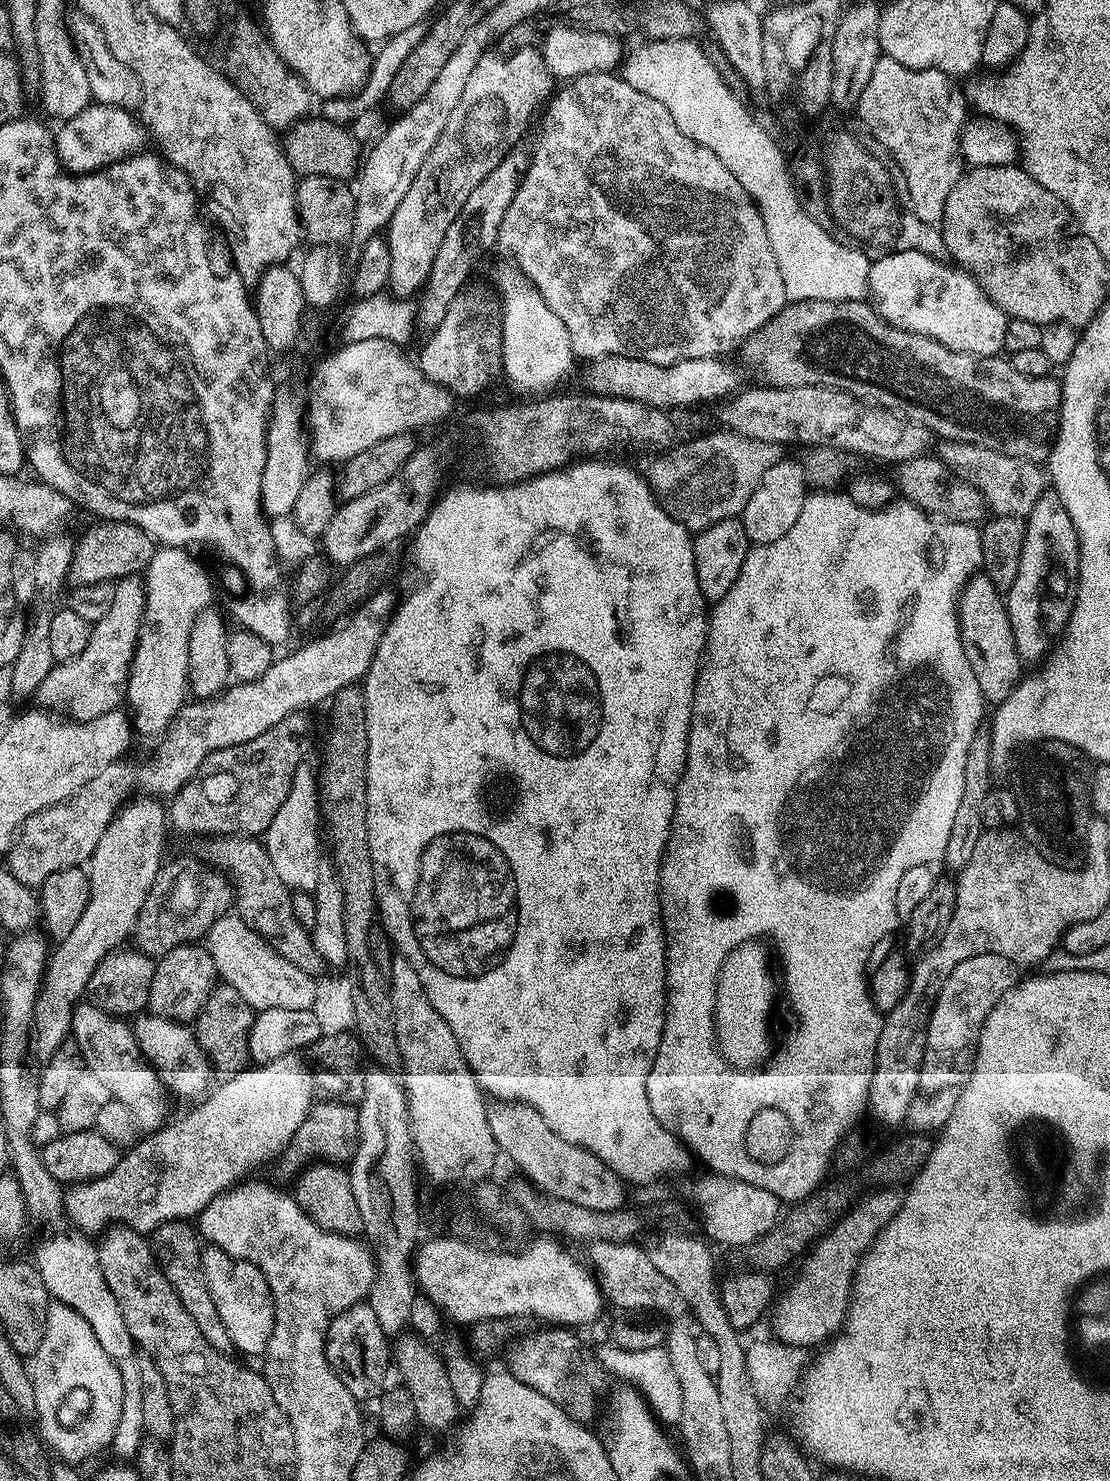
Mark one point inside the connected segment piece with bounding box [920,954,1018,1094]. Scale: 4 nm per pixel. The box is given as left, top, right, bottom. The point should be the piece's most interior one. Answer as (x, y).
(974, 987)

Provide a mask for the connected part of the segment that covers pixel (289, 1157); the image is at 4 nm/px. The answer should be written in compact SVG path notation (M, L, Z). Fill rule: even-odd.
M325 1099L324 1104L313 1103L302 1126L288 1143L278 1163L289 1178L295 1177L309 1162L327 1162L329 1164L347 1165L354 1158L360 1141L358 1118L360 1113L355 1104L341 1104L339 1100Z

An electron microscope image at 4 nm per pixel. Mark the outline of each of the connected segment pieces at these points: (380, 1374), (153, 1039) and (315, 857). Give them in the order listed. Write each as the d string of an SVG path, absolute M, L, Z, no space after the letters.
M367 1302L350 1306L334 1317L328 1327L324 1349L334 1374L338 1374L342 1386L350 1390L357 1402L381 1395L385 1387L384 1375L388 1368L390 1372L390 1340L385 1336L382 1326L378 1326L378 1317Z
M140 1014L135 1017L131 1029L143 1059L156 1069L160 1083L171 1095L173 1092L176 1096L200 1098L209 1091L210 1085L213 1083L214 1069L208 1060L208 1055L196 1040L195 1031L187 1023L179 1020L167 1020L151 1014Z
M305 762L298 766L290 794L286 794L286 802L278 806L278 814L274 814L268 831L262 836L262 843L270 854L270 862L274 862L274 871L292 892L315 892L322 863L322 797L318 791L317 773L312 773L310 765Z

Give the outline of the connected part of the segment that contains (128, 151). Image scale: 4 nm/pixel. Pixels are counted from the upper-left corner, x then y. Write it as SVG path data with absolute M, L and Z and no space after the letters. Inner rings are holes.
M90 103L82 114L76 114L74 118L63 121L54 132L54 156L65 173L77 176L87 176L90 172L101 172L120 160L127 160L129 156L135 156L141 151L146 140L146 128L143 123L129 109L118 106L106 106L105 104Z

